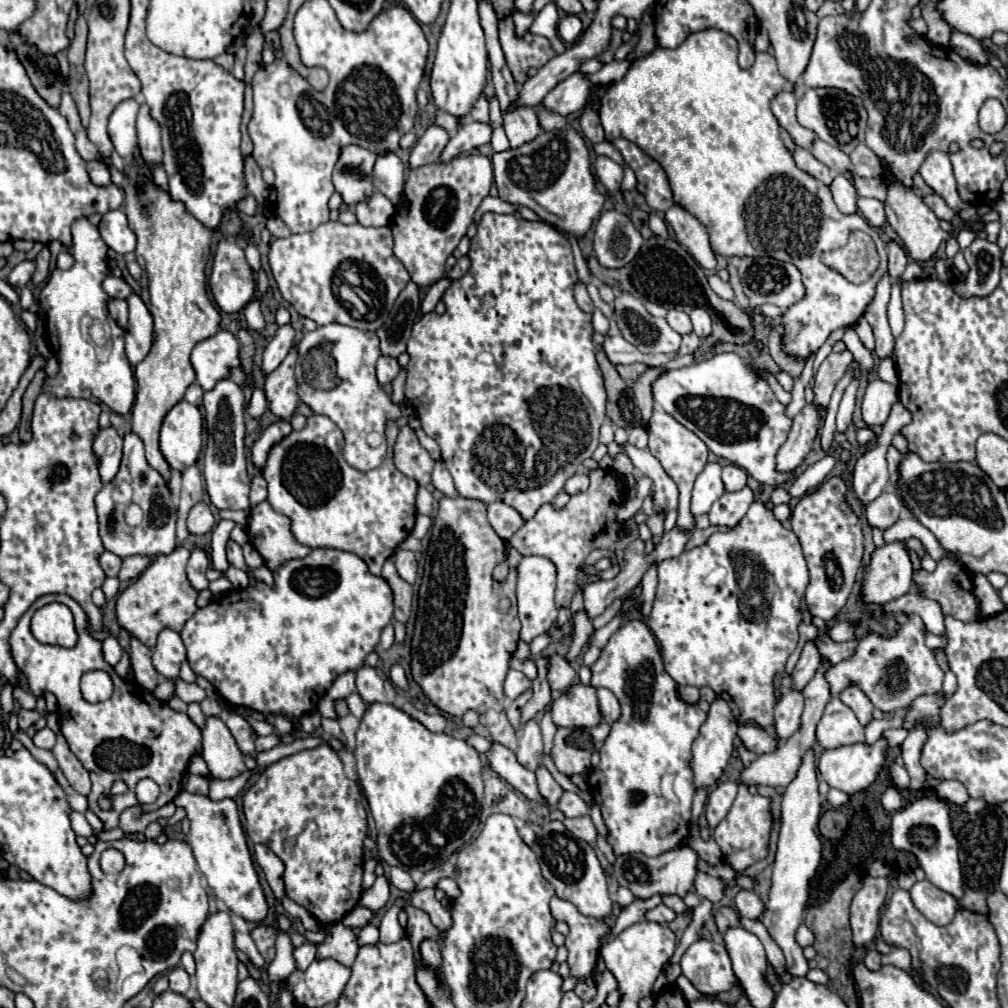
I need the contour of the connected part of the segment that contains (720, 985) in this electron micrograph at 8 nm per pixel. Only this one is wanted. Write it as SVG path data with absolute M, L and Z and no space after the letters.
M699 939L687 947L681 957L683 975L699 989L699 993L721 993L737 985L731 959L723 945Z

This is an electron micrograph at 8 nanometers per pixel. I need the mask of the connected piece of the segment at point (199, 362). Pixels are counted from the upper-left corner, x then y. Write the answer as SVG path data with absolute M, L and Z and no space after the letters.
M219 331L217 335L195 345L191 363L197 375L197 383L207 391L215 383L227 377L229 367L239 367L239 341L229 331Z

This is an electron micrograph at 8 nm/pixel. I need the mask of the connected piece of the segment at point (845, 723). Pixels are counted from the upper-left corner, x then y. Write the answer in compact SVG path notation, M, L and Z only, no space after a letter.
M831 697L825 713L817 725L817 741L823 749L863 743L863 725L859 725L855 713L839 699Z

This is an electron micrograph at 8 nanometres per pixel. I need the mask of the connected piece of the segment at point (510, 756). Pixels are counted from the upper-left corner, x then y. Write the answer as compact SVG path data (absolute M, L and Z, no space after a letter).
M493 743L493 749L487 753L487 759L493 767L493 771L505 779L509 785L513 785L519 793L523 793L527 799L531 801L543 801L539 797L539 791L537 791L537 779L535 779L535 773L525 769L513 751L505 749L503 745L499 743Z

